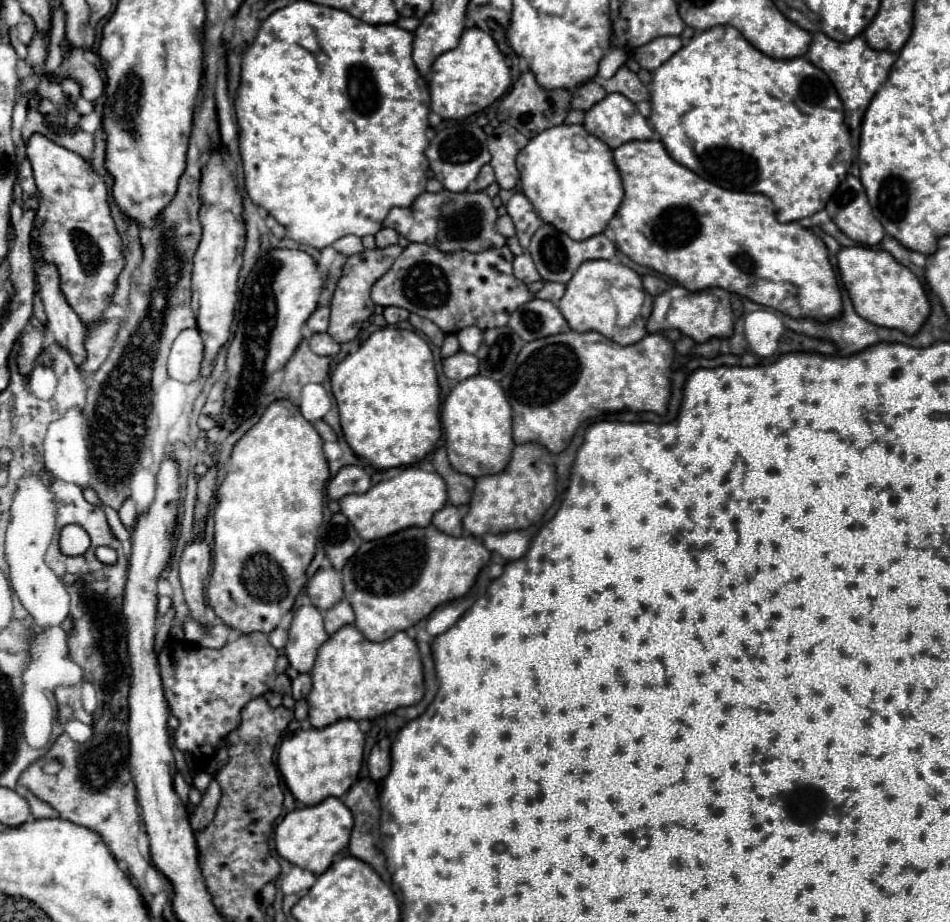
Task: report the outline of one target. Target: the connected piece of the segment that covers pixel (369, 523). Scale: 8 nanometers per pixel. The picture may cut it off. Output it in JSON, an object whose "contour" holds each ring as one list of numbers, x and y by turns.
{"contour":[[406,467,398,477,380,481,362,495,346,495,344,499,340,499,340,507,348,521,356,527,358,535,364,541,372,541,388,537,406,527,430,525,432,515,440,507,444,507,446,501,446,483,438,473,430,473,418,467]]}

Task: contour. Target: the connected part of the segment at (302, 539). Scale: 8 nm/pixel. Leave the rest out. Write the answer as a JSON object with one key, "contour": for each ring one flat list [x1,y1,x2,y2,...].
{"contour":[[286,399,270,403,260,421,234,445,230,471,216,491,214,565,208,583,208,603,228,627,240,629,242,633,270,633,278,627,282,615,292,609,294,599,306,583,306,567,316,553,316,537,322,523,322,495,328,479,330,469,320,435,302,417,300,409]]}

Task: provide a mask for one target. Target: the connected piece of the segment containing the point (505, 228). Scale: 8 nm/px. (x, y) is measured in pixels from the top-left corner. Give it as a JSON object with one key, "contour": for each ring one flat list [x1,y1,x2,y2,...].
{"contour":[[502,215,502,217,498,219,498,223,496,223,496,229,498,229,504,237,514,237,514,233,516,233,510,215]]}

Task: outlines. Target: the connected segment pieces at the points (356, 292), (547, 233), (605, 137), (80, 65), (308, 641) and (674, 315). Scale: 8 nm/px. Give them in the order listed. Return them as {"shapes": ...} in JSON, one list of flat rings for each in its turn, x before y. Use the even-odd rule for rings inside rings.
{"shapes":[[[392,245,392,247,384,247,384,249,376,247,376,249,366,249,362,253,350,255,346,259,346,263,342,265,342,277,336,283,336,291,334,291,334,297,332,297,332,303,330,303,328,335,332,335,338,343,352,341,360,331,358,323,368,319,374,313,374,303,370,299,370,289,392,267,392,263,400,255,400,251,402,251,400,245]],[[544,223,536,235,532,237,530,241,530,247,528,247,528,253,532,255,534,259,534,265,540,273,540,277,544,281,558,281,558,283,568,283,570,277,576,273,576,269,584,263,584,261,590,261,590,259,614,259,616,255,616,245,604,235,604,233,598,233,590,239,584,239,584,241,574,241,570,239,566,233,554,229,552,225]],[[616,93,606,95,600,103,586,111,584,127,594,137,602,139,610,149,628,141,652,139,652,127,646,117,640,115,630,99]],[[64,41,62,51,64,51,64,63,60,71,82,85,84,99,96,101,104,93,104,79,100,71,86,61,82,49,68,49,68,43]],[[302,605,290,625,286,657,298,673,310,673,320,645,328,639,322,613,312,605]],[[672,285,668,291,660,293,654,299,654,311,646,321,648,333,658,333,666,329,678,329,690,335,696,343,706,343,712,337,732,337,734,321,732,321,730,293,724,289,704,289,704,291,688,291,680,285],[728,297,728,299,726,299]]]}

